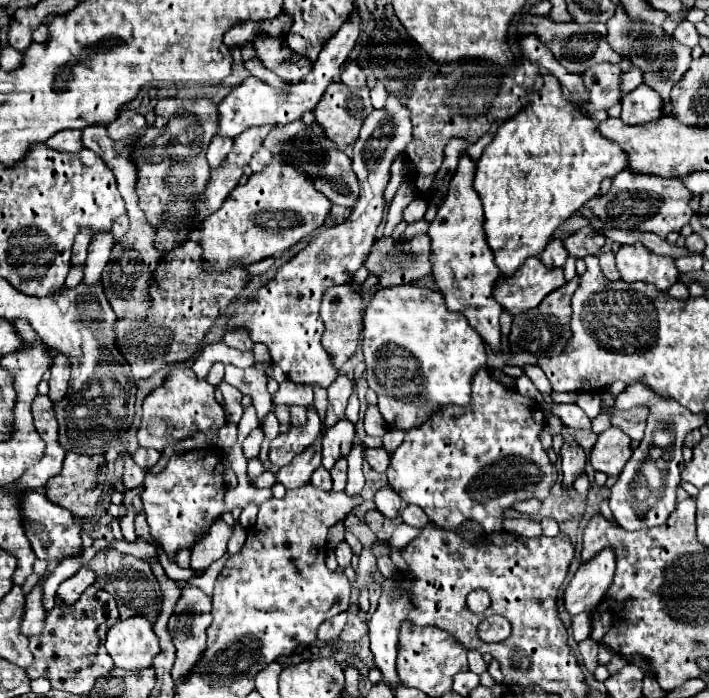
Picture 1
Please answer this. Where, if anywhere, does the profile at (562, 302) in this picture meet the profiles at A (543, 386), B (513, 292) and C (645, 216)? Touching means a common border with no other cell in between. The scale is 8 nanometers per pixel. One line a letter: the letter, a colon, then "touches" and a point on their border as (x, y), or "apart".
A: touches (530, 364)
B: touches (541, 301)
C: apart

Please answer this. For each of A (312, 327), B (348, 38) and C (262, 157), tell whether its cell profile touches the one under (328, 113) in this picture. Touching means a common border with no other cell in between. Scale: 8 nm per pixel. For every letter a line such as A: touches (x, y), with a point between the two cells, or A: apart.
A: touches (361, 126)
B: touches (322, 97)
C: apart

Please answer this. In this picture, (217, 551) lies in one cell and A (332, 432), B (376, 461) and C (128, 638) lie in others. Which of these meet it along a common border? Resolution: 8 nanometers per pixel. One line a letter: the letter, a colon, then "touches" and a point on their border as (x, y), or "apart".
A: apart
B: apart
C: apart

